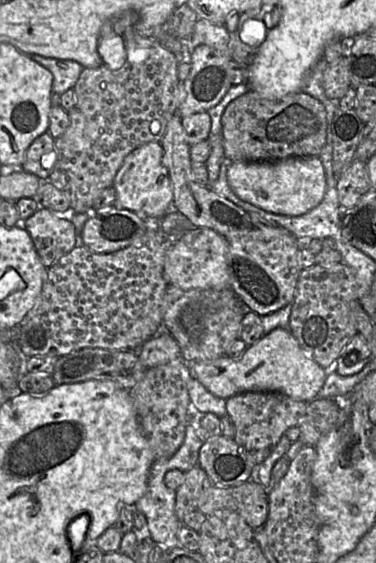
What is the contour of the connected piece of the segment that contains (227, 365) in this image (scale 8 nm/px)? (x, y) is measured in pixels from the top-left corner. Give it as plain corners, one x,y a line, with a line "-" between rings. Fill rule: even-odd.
283,328
274,329
248,346
241,358
222,356
188,363
192,378
197,379
213,395
226,400
241,393
269,391
309,403
317,398
327,375
327,371
304,352
291,331

